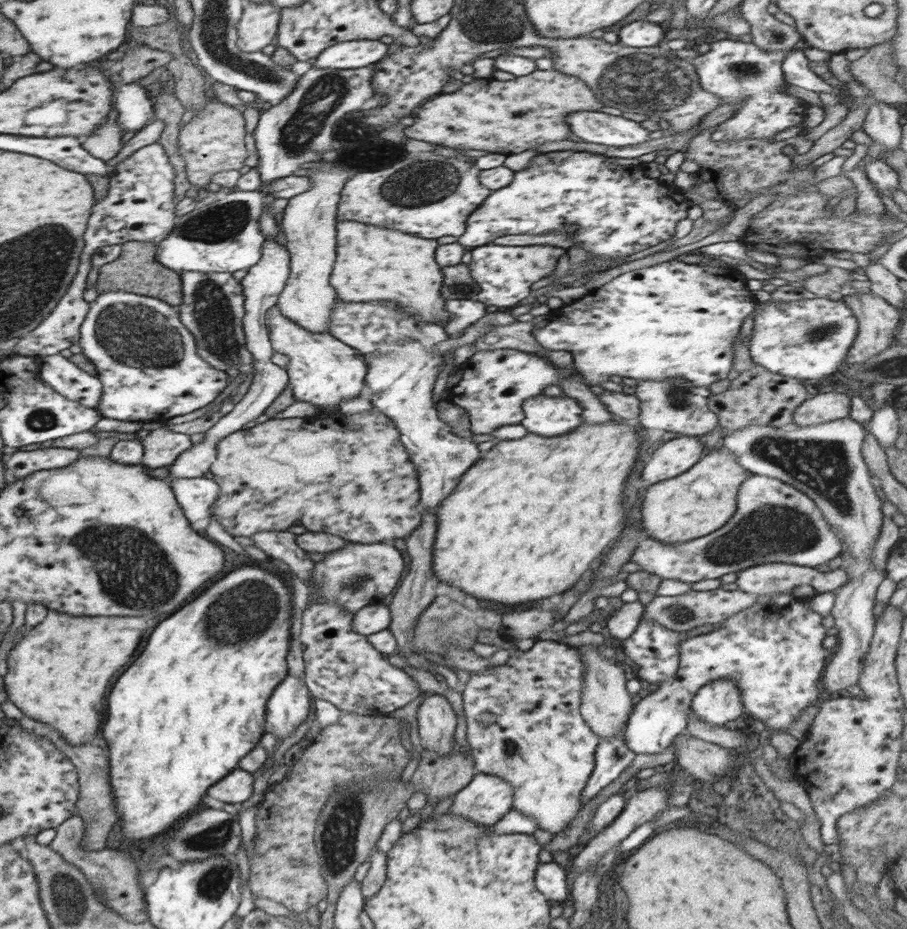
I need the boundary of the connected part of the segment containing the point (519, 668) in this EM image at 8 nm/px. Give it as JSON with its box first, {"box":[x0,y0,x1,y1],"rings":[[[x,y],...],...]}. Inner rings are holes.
{"box":[462,640,600,835],"rings":[[[538,640],[526,651],[510,650],[510,660],[503,666],[490,668],[490,671],[482,675],[470,676],[470,681],[462,687],[464,699],[464,717],[467,720],[467,738],[469,747],[472,749],[472,756],[475,760],[475,769],[478,773],[484,773],[502,777],[513,786],[514,803],[510,810],[518,810],[522,814],[535,818],[542,830],[547,830],[555,835],[564,830],[571,820],[574,820],[586,803],[582,801],[582,791],[595,767],[596,746],[600,738],[586,725],[580,713],[580,693],[584,685],[584,662],[581,652],[566,643],[551,640]]]}

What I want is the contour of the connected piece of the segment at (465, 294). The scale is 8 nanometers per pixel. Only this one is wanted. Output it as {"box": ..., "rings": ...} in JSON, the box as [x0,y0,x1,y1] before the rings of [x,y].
{"box":[442,263,480,300],"rings":[[[464,263],[458,266],[442,268],[444,272],[444,284],[442,284],[442,296],[447,300],[476,300],[480,291],[477,282],[470,276],[470,270]]]}

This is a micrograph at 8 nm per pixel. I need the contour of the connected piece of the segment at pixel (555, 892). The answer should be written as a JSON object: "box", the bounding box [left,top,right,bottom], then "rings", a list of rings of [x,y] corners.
{"box":[535,861,568,904],"rings":[[[554,861],[539,863],[535,872],[536,888],[551,903],[557,904],[568,896],[568,882],[564,868]]]}

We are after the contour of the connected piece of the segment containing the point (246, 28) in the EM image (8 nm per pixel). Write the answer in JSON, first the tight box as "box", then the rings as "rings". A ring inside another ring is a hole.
{"box":[237,2,281,54],"rings":[[[245,2],[243,13],[237,24],[237,48],[242,54],[255,54],[268,46],[274,36],[280,20],[281,9],[268,2],[256,4]]]}

